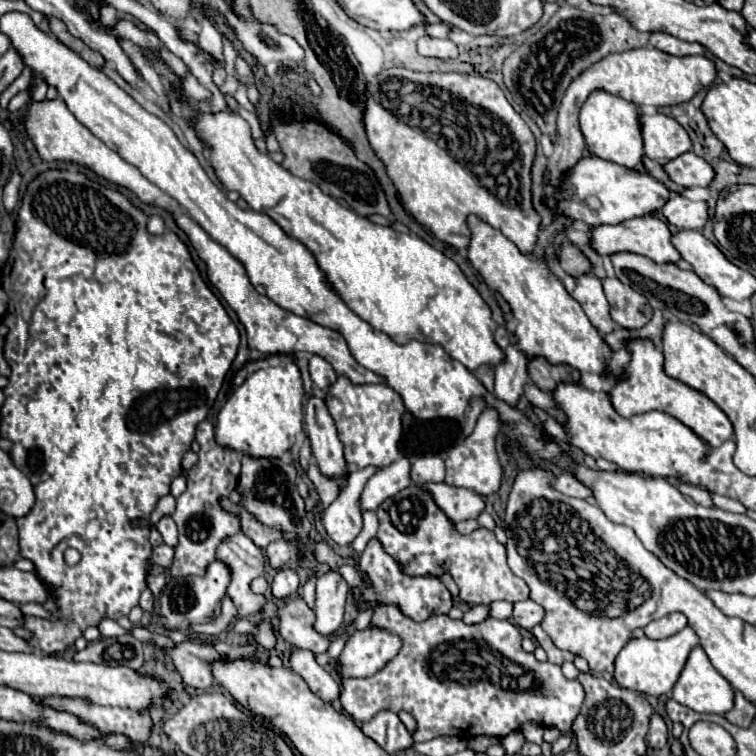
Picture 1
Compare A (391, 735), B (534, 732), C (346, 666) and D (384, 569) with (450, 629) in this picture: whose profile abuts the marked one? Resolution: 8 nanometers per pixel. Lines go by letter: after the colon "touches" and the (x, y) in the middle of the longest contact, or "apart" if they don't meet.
A: touches (378, 713)
B: touches (532, 722)
C: touches (388, 661)
D: touches (407, 615)

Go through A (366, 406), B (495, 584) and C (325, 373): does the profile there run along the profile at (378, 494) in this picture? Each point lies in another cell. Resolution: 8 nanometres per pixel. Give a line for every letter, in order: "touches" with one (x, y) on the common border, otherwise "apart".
A: touches (390, 463)
B: touches (391, 496)
C: apart

